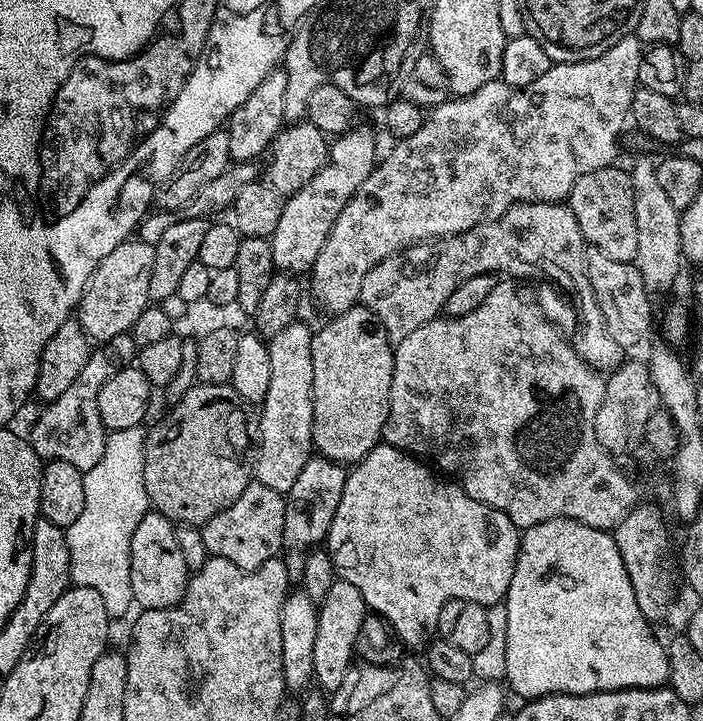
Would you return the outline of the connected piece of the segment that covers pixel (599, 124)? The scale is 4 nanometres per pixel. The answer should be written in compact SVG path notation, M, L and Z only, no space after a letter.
M633 34L614 42L614 46L610 46L610 50L606 50L606 54L598 54L598 58L569 64L553 63L552 68L546 70L546 74L542 74L542 78L538 78L538 82L525 88L511 88L510 85L497 78L486 82L486 86L474 90L474 94L457 96L437 103L425 115L422 126L416 133L410 134L410 138L405 140L395 141L391 145L393 148L385 156L383 153L376 169L368 175L366 182L362 182L362 186L358 186L358 190L350 198L350 202L346 202L342 214L338 214L338 218L330 230L330 238L326 238L326 246L322 246L322 254L318 254L310 273L312 292L316 295L317 302L328 311L328 314L339 314L357 307L362 290L362 278L366 278L366 274L370 274L370 270L374 270L374 266L378 266L378 262L395 256L397 252L403 252L405 248L410 248L413 244L423 244L449 236L457 236L479 224L489 224L490 221L506 214L506 210L510 210L515 204L533 204L534 202L559 204L567 201L568 195L574 190L574 182L578 182L578 178L582 178L582 174L590 174L594 170L613 167L617 163L616 147L620 144L620 131L623 130L624 123L626 125L629 123L632 99L640 83L638 66L642 62L644 49L645 45L641 44L639 38Z

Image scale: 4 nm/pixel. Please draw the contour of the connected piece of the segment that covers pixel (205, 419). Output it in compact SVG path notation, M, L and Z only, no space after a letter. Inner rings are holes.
M197 382L190 390L187 390L186 396L181 401L171 405L170 411L172 413L165 420L158 421L152 429L149 427L144 437L144 481L146 482L148 502L155 511L161 512L166 519L175 522L177 525L203 526L206 522L210 522L210 518L214 518L214 514L226 510L226 506L230 506L230 502L234 502L234 498L238 498L238 494L242 494L242 490L246 490L246 486L252 483L258 451L260 421L253 405L244 400L242 394L238 394L238 390L232 388L231 383L201 384Z

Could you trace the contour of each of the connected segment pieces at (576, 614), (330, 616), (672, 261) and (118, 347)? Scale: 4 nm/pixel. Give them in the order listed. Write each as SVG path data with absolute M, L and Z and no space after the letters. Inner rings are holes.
M554 518L550 522L538 522L538 526L523 529L520 537L520 553L516 556L514 578L510 578L510 586L506 597L508 609L504 612L504 676L508 679L507 687L521 696L521 701L537 700L540 696L557 696L560 692L580 694L580 676L590 674L594 692L610 692L610 662L612 668L636 668L648 672L652 678L660 678L660 656L666 651L663 643L656 644L652 636L648 636L650 625L638 610L638 598L634 598L634 586L630 586L630 574L626 574L626 566L622 566L622 554L618 554L615 535L611 531L594 526L586 526L570 518Z
M336 579L330 586L326 598L319 604L318 635L314 642L314 670L312 675L315 683L325 688L323 691L336 692L344 684L348 676L348 667L356 656L358 630L362 630L362 622L366 615L366 605L358 586L350 586L350 582Z
M640 160L630 168L634 218L638 226L638 254L635 265L640 269L644 285L649 293L656 294L659 288L668 288L676 280L682 265L682 238L680 237L680 212L666 198L658 182L656 164Z
M131 335L115 336L103 341L93 351L86 366L82 366L82 374L74 378L72 385L60 397L43 405L44 413L37 418L30 435L32 449L39 454L41 461L70 462L70 466L78 466L83 473L98 466L98 458L102 458L108 441L105 426L98 414L98 390L102 390L106 378L114 378L118 370L129 367L137 356L138 349Z

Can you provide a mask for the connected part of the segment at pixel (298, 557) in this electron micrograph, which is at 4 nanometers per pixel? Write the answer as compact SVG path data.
M313 454L309 456L302 474L294 481L294 486L286 493L286 526L284 527L284 547L288 566L288 579L300 582L304 579L304 557L328 539L330 522L334 522L334 510L342 502L342 490L346 486L349 469L330 458Z

